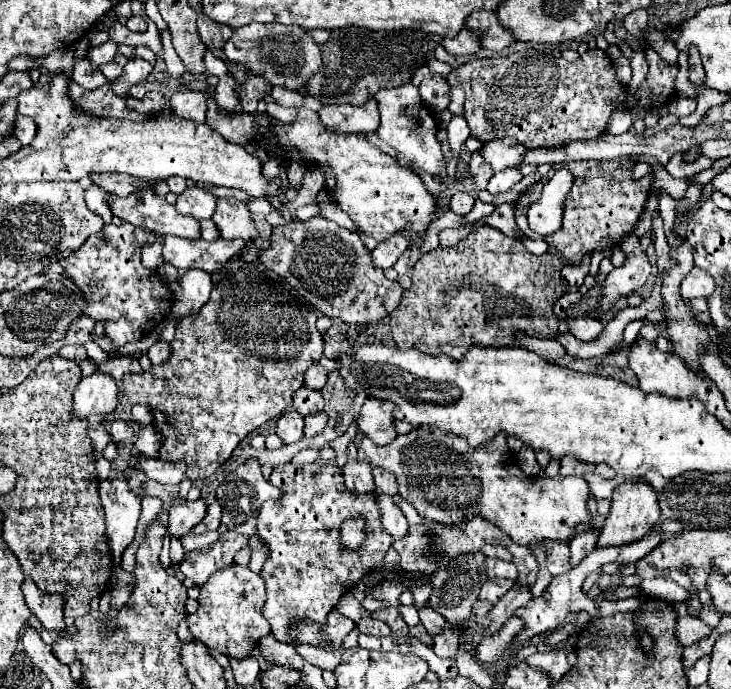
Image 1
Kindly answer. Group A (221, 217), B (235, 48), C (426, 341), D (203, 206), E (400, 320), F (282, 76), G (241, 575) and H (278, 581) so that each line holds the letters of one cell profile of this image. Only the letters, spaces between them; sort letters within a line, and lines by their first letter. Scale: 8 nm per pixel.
A
B F
C E
D
G
H

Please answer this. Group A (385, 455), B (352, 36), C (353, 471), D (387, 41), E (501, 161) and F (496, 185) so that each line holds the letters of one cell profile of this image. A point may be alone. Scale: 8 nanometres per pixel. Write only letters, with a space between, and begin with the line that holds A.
A
B D
C
E
F

